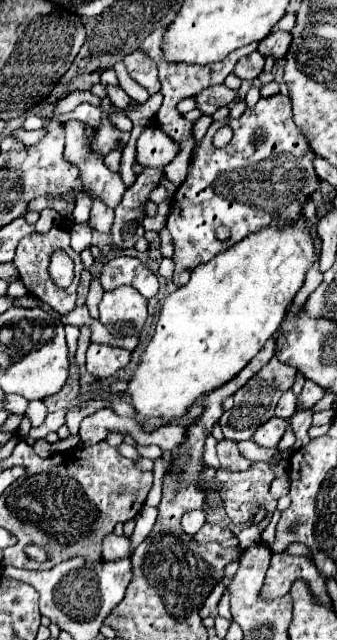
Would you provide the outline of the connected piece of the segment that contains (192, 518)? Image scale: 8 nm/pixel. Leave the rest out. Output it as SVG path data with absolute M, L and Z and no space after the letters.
M186 511L184 517L182 517L182 529L188 533L188 535L196 535L198 529L204 525L206 517L204 517L204 511Z

